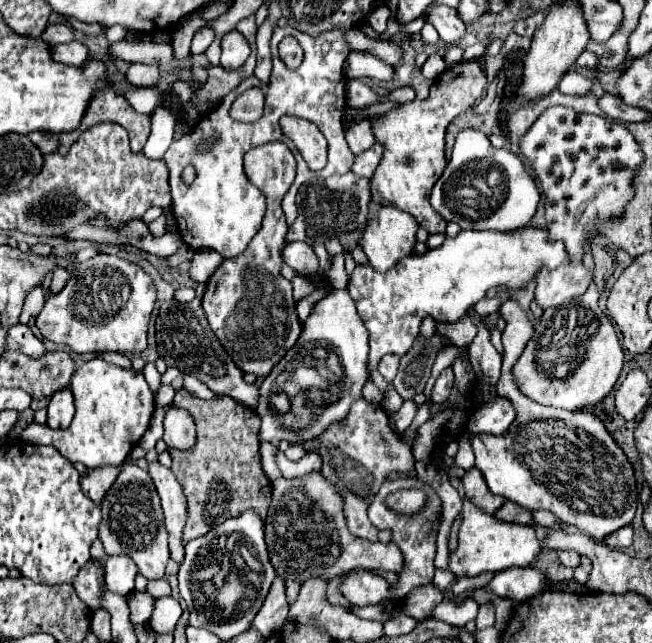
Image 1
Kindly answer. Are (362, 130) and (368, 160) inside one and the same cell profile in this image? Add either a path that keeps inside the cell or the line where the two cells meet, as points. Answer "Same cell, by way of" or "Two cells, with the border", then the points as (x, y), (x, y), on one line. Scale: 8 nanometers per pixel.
Two cells, with the border (354, 156), (357, 156), (359, 155), (359, 153), (362, 153), (363, 151), (366, 151), (368, 148), (373, 147), (373, 145), (376, 143), (376, 140)

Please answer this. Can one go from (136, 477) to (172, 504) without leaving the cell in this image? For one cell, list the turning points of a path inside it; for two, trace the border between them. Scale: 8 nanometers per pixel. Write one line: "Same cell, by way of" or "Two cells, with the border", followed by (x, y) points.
Two cells, with the border (148, 471), (149, 475), (153, 478), (153, 483), (162, 503), (164, 522), (168, 533), (170, 559)

